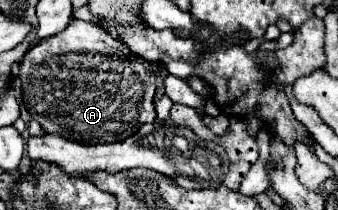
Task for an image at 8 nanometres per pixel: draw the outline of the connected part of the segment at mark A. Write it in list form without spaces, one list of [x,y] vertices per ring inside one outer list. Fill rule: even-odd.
[[[71,20],[71,24],[67,26],[65,32],[61,32],[61,34],[57,34],[57,36],[53,36],[53,38],[41,40],[41,44],[33,46],[33,48],[25,54],[25,58],[21,60],[21,74],[19,74],[19,78],[21,78],[21,82],[23,82],[23,104],[25,104],[27,112],[31,114],[31,118],[37,120],[37,122],[43,126],[45,132],[63,134],[67,140],[77,140],[77,142],[83,142],[83,144],[109,144],[109,142],[113,142],[113,140],[125,140],[125,138],[133,136],[143,124],[153,122],[153,120],[157,118],[157,114],[155,114],[155,102],[153,102],[157,86],[155,86],[155,74],[151,72],[149,62],[147,62],[147,60],[141,60],[139,56],[133,56],[133,54],[129,52],[129,48],[125,48],[119,40],[115,40],[115,38],[109,36],[103,28],[99,28],[97,24],[91,24],[91,22]],[[69,54],[97,54],[97,58],[83,58],[83,60],[77,58],[77,60],[75,60],[75,58],[69,58]],[[139,64],[141,64],[141,80],[131,80],[131,70],[133,70],[133,78],[135,78],[135,72],[139,72]],[[125,68],[127,68],[127,80],[121,80],[121,72],[123,72]]]

